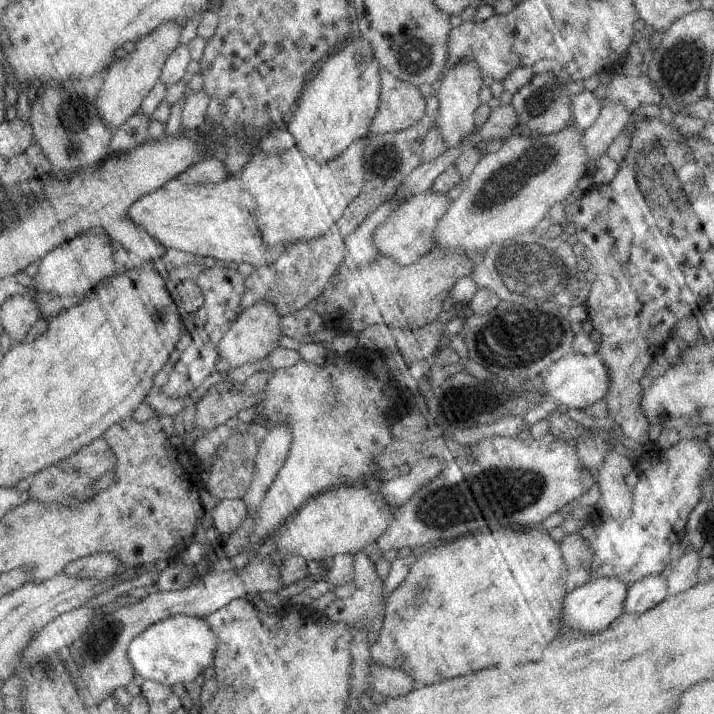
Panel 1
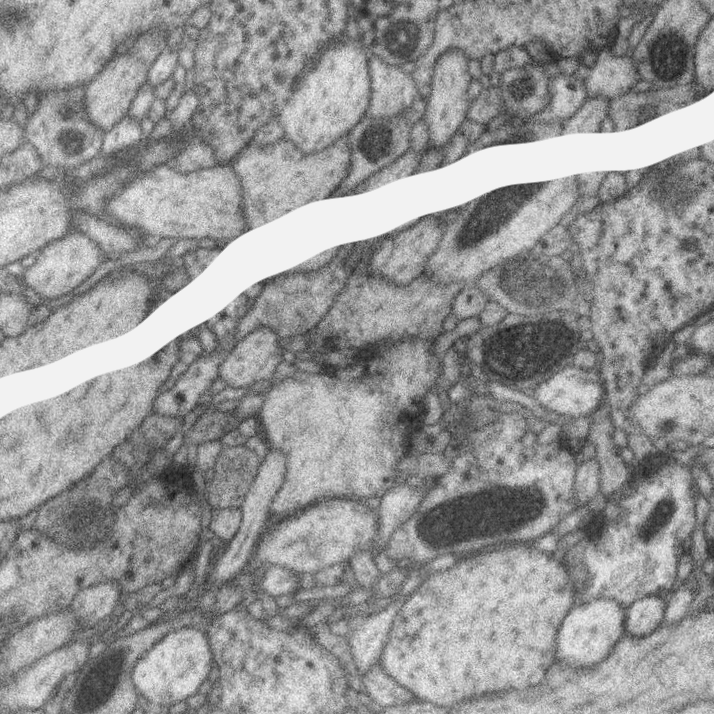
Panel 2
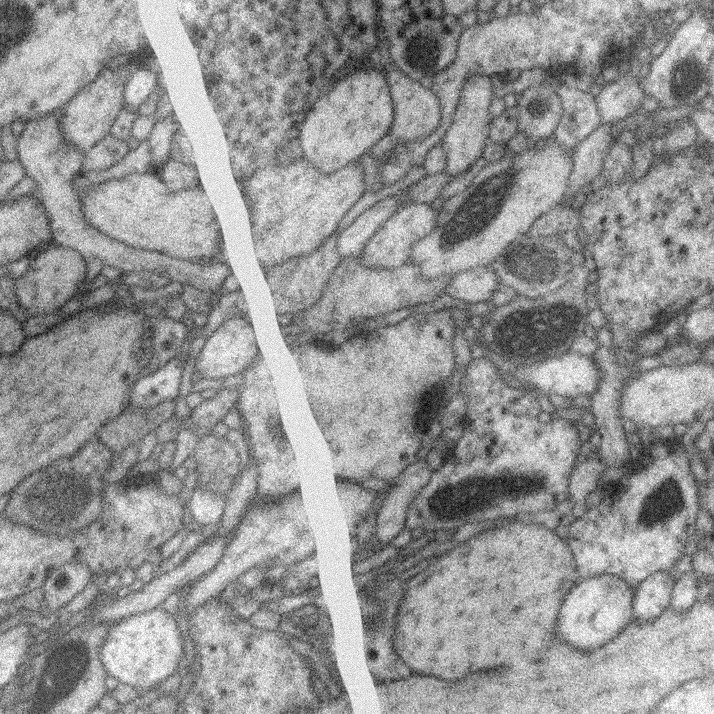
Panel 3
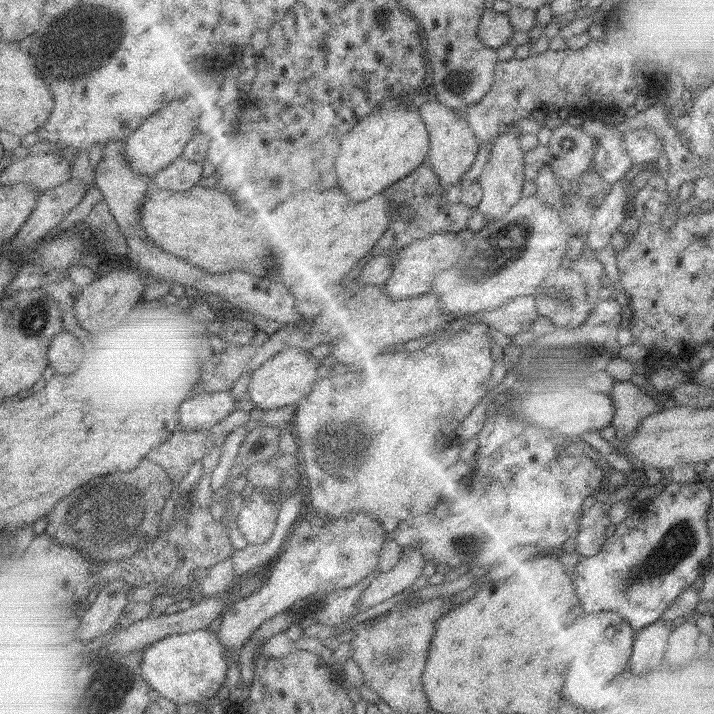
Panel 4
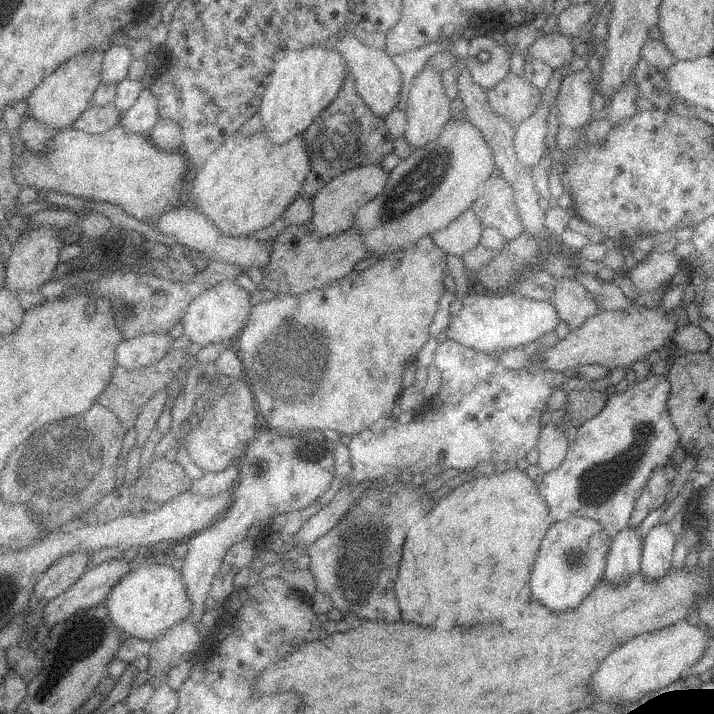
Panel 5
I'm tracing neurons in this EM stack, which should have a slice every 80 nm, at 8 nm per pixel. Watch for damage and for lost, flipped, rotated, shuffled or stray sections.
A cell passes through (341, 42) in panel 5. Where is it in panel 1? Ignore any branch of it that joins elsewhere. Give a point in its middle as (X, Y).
(402, 104)

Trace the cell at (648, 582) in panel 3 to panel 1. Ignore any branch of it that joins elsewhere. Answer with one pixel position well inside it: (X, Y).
(643, 595)

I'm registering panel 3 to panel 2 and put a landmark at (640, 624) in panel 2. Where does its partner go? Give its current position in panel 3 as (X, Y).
(657, 599)

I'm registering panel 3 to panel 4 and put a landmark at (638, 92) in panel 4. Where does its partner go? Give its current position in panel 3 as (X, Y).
(596, 55)

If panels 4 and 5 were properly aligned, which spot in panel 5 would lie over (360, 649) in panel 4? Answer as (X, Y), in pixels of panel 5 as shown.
(331, 568)

